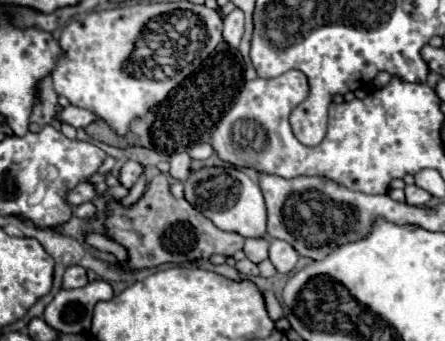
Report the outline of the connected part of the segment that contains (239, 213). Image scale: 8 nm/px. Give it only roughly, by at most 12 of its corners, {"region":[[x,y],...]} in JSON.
{"region":[[235,166],[191,170],[185,198],[227,232],[267,232],[261,188]]}

